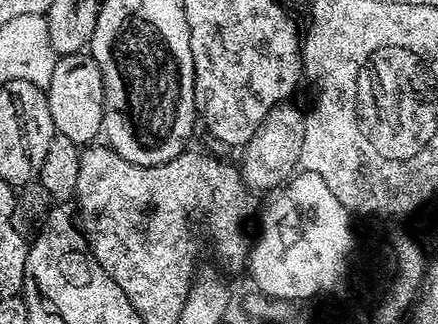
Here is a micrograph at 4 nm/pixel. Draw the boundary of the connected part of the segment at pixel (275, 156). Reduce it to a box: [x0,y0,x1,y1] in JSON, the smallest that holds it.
[239,105,306,193]

